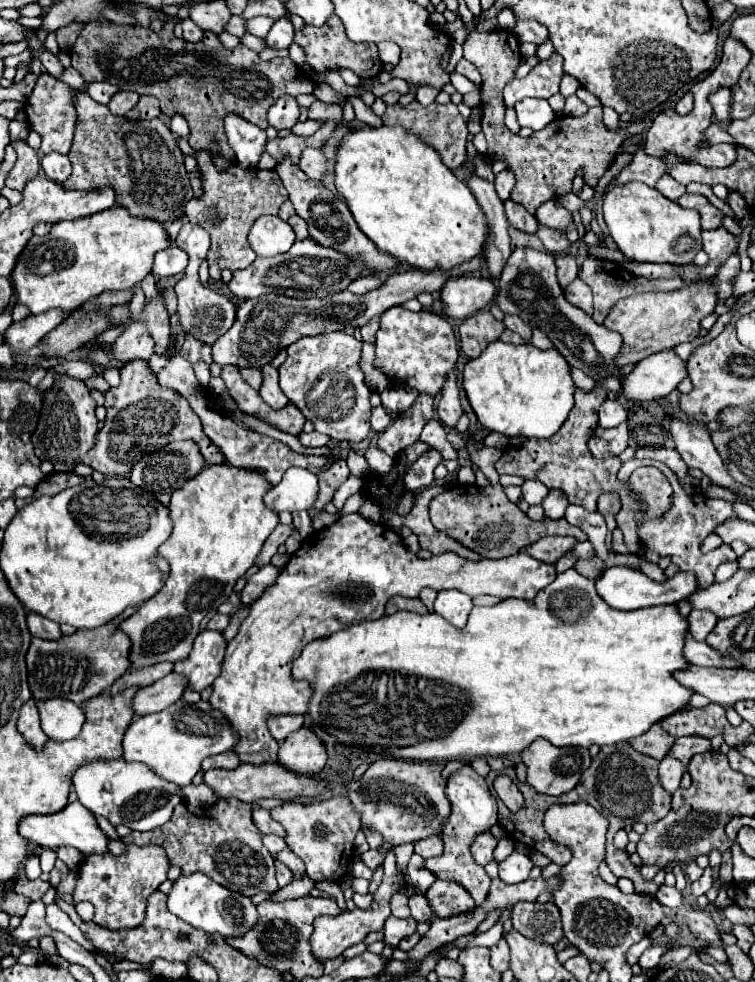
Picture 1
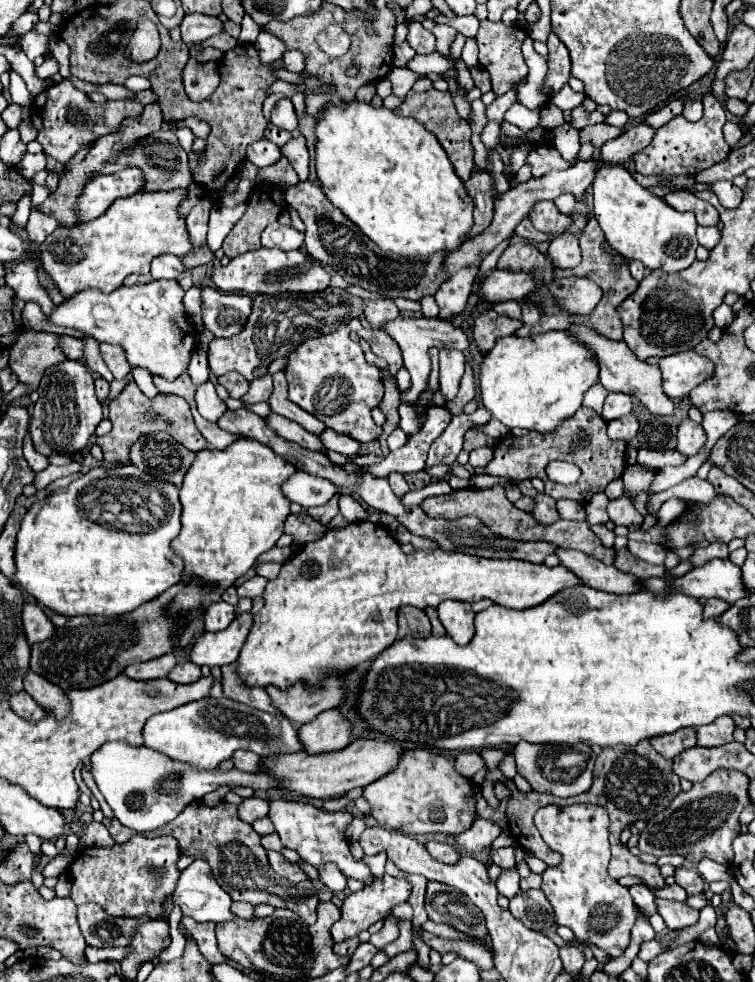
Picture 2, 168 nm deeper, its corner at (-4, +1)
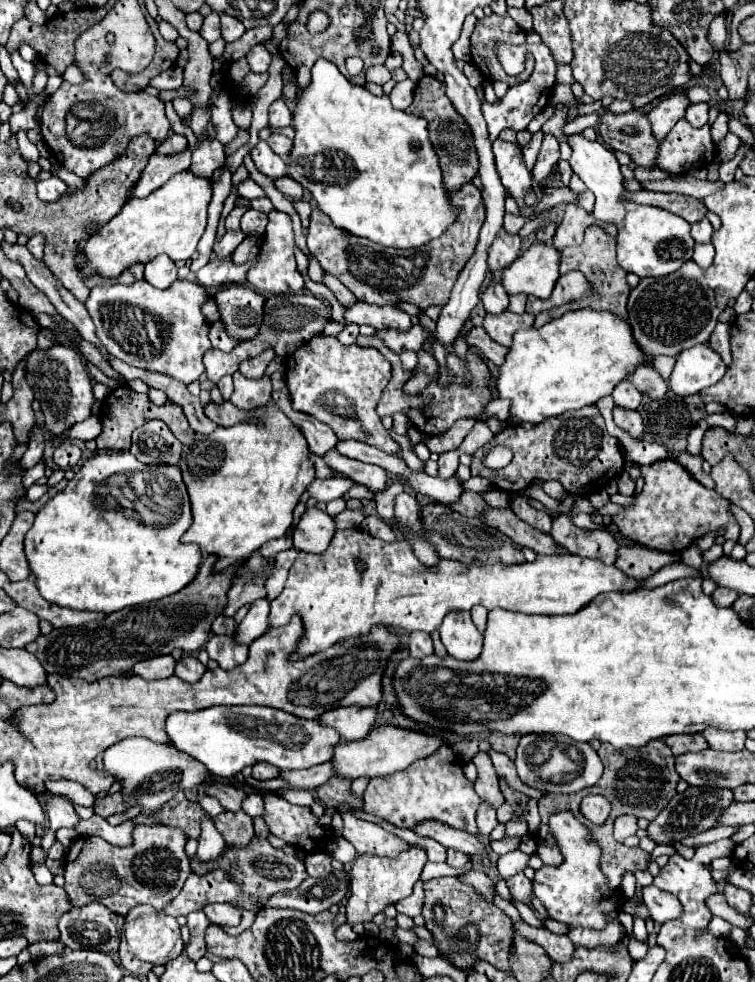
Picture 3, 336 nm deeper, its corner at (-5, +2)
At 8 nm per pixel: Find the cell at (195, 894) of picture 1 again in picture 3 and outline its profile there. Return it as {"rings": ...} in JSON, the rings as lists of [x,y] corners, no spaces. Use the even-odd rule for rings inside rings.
{"rings":[[[205,815],[201,819],[201,835],[199,835],[199,849],[197,855],[201,857],[201,861],[213,861],[217,859],[223,849],[225,849],[225,839],[221,837],[221,833],[215,829],[213,819],[209,815]]]}

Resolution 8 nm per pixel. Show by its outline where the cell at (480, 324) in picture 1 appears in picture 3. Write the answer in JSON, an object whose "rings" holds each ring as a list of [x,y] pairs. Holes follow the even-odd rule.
{"rings":[[[499,313],[499,315],[485,315],[485,331],[491,335],[493,341],[509,347],[513,343],[513,333],[519,329],[529,329],[533,327],[535,315],[533,313],[523,313],[523,315],[515,315],[515,313]]]}

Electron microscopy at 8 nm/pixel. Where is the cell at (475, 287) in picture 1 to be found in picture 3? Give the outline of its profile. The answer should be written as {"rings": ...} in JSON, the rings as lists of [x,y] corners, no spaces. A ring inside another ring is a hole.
{"rings":[[[533,243],[517,261],[513,261],[513,265],[509,265],[503,273],[503,287],[509,295],[515,293],[527,293],[527,295],[535,295],[539,299],[549,299],[555,281],[559,279],[559,261],[561,261],[561,251],[551,245],[551,243]]]}

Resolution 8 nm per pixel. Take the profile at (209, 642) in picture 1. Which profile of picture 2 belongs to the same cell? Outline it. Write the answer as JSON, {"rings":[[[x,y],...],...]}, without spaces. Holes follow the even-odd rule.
{"rings":[[[250,612],[232,620],[226,630],[220,632],[204,632],[196,638],[190,650],[190,662],[198,666],[226,666],[236,662],[238,652],[250,632],[252,616]]]}

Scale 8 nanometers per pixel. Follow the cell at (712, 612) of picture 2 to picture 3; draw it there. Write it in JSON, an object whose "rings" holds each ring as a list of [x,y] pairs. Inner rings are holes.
{"rings":[[[717,587],[715,593],[713,593],[713,599],[719,607],[731,607],[733,601],[739,597],[739,593],[733,593],[733,589],[721,589]]]}

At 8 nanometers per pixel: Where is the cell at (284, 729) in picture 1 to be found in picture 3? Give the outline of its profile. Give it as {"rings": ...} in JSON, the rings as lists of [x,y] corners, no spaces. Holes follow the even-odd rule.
{"rings":[[[211,635],[205,645],[209,659],[217,661],[221,669],[233,669],[247,661],[247,647],[237,643],[233,635]]]}

